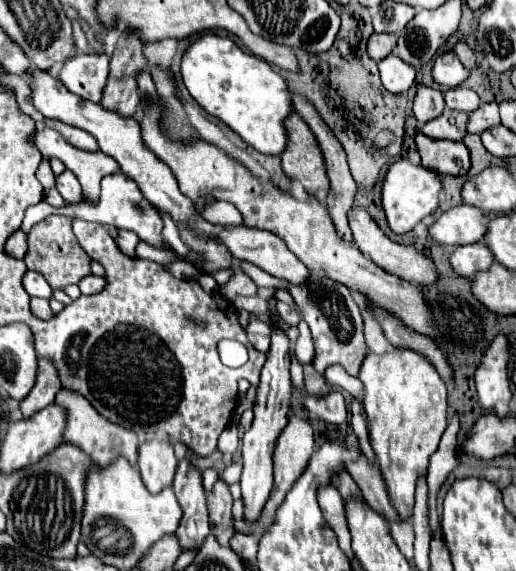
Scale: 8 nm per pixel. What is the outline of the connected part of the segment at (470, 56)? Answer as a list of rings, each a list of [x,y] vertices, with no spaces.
[[[457,41],[455,47],[451,49],[451,53],[455,53],[459,57],[459,61],[463,63],[463,67],[467,67],[467,69],[475,67],[475,53],[463,41]]]

